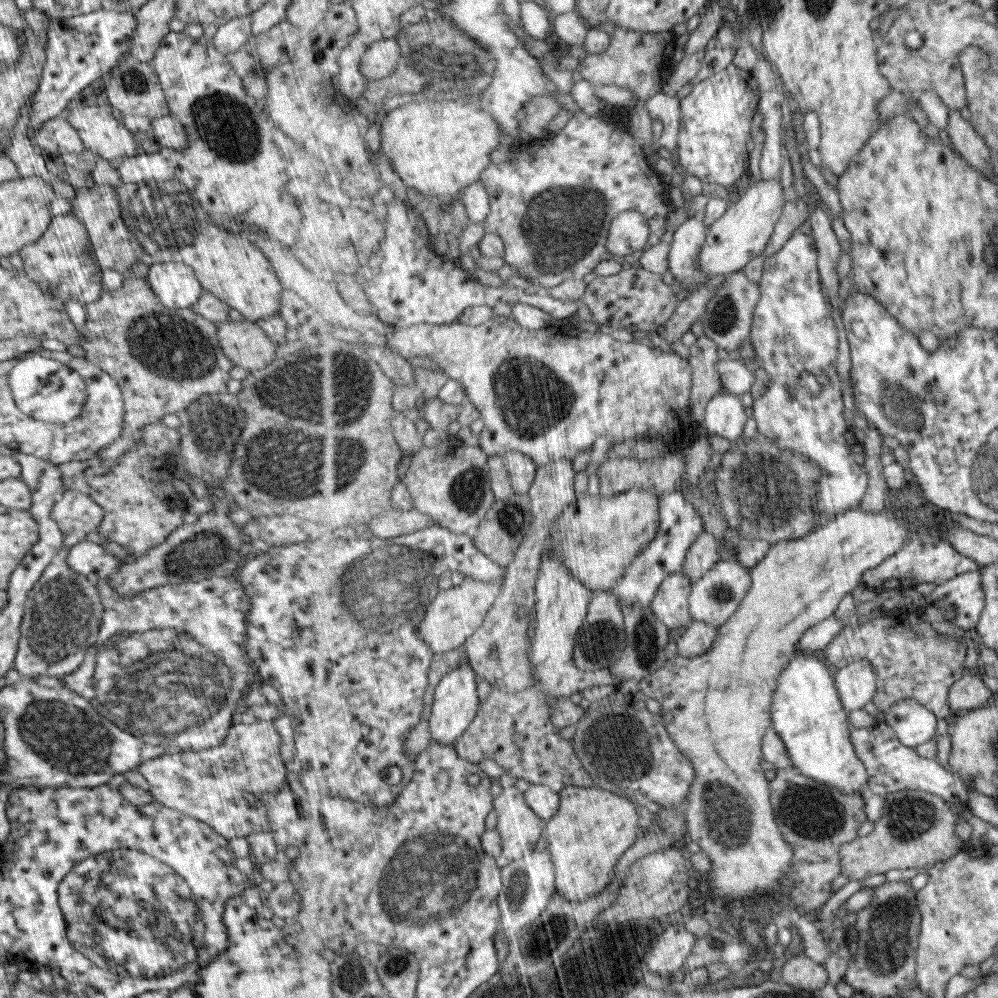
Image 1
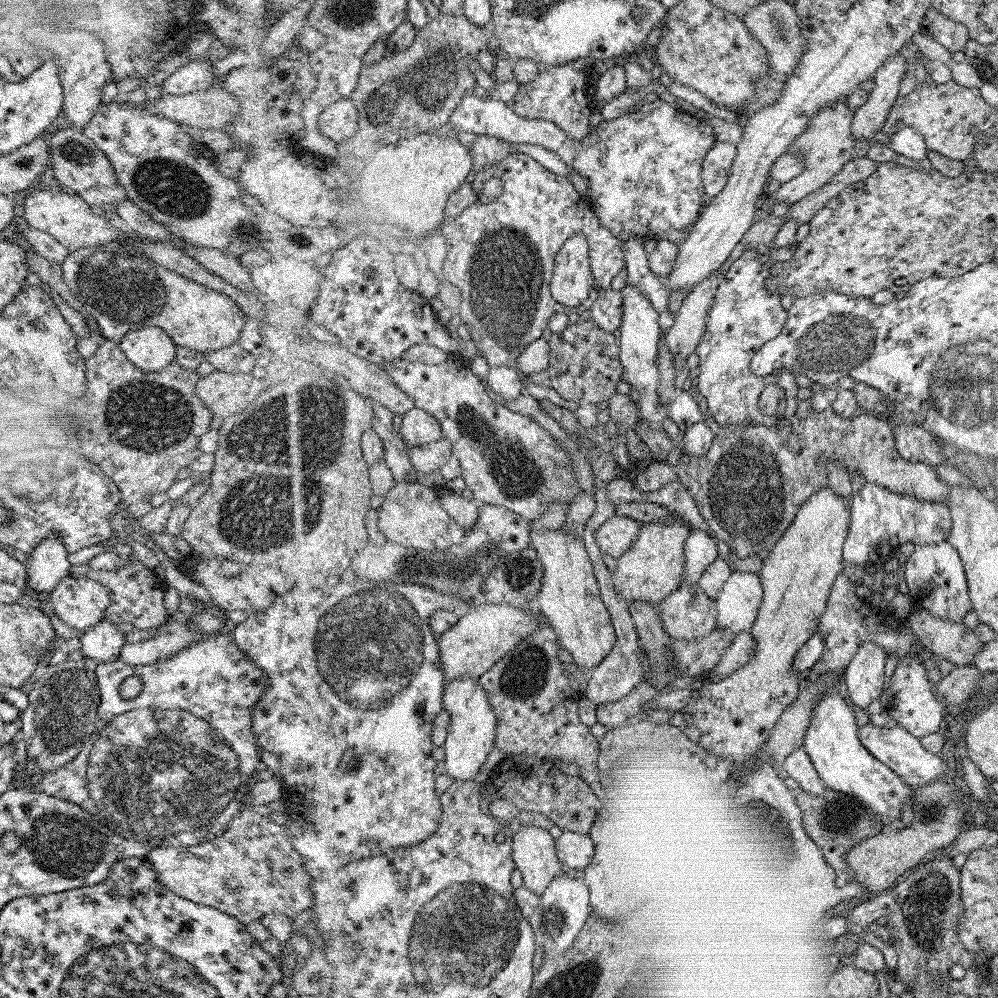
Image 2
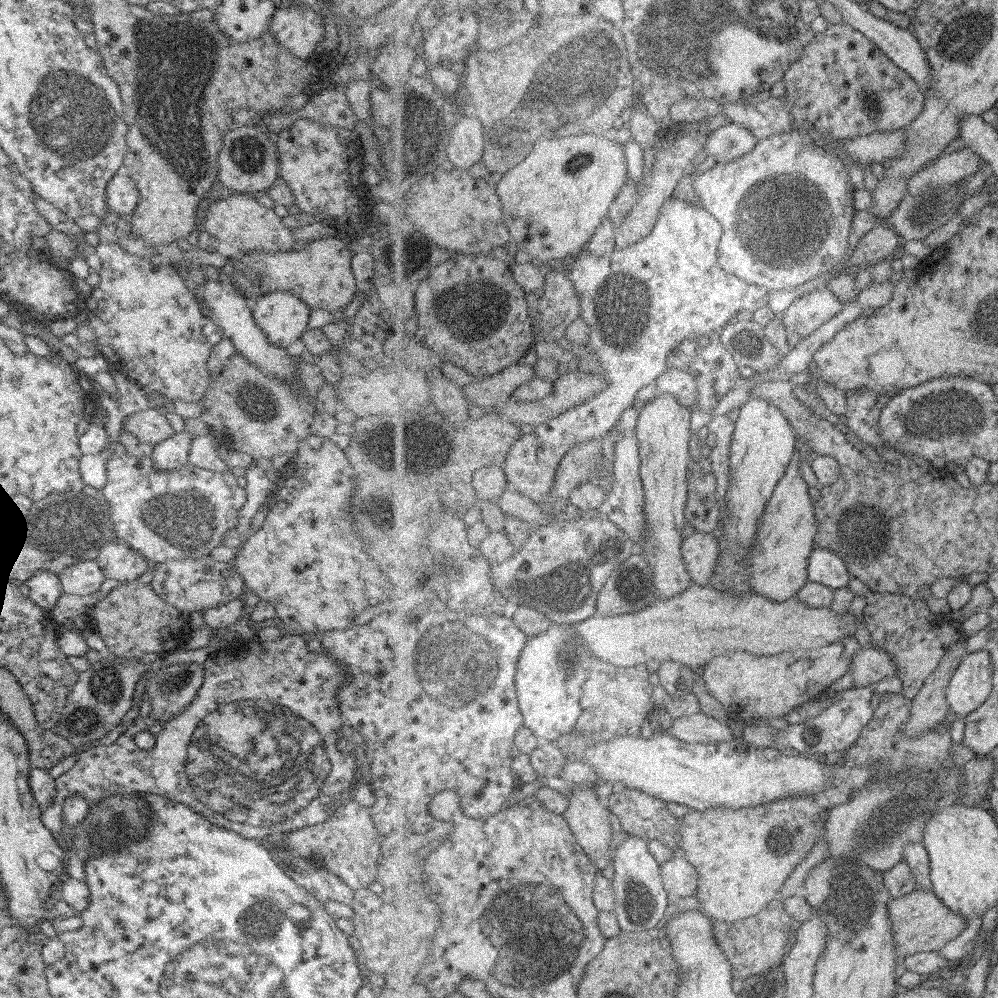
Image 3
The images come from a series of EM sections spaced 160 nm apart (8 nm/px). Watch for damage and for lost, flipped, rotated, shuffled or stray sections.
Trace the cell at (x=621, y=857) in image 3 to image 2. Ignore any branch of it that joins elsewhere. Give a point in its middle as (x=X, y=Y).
(x=565, y=907)

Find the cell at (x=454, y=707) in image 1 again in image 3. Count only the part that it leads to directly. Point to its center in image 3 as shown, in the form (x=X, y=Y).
(x=549, y=678)

